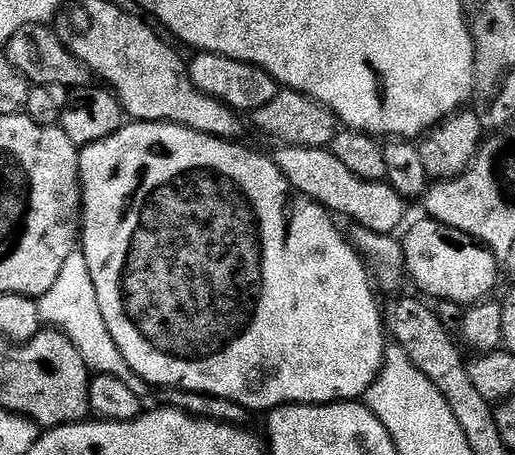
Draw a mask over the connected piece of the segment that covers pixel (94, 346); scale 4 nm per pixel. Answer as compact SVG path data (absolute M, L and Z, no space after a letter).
M73 251L71 258L63 262L63 270L59 270L59 278L55 278L55 286L51 286L47 294L39 297L37 305L42 321L71 338L71 342L83 354L90 370L103 376L125 378L130 375L129 363L123 358L119 346L115 346L115 338L111 338L111 330L107 330L107 322L103 322L103 310L99 310L95 282L91 282L91 270L87 266L84 251Z

